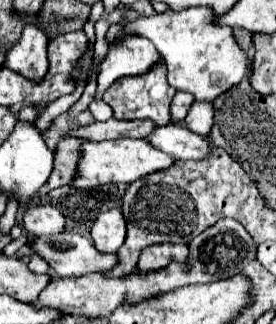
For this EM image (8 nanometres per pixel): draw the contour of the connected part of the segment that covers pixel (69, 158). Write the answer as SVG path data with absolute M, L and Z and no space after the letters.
M68 137L62 143L58 143L58 151L54 155L54 171L50 175L50 179L46 181L46 185L40 189L40 197L46 195L50 189L54 187L62 187L62 185L70 185L76 175L78 175L78 161L80 161L80 147L82 143L86 143L86 139L80 137Z

